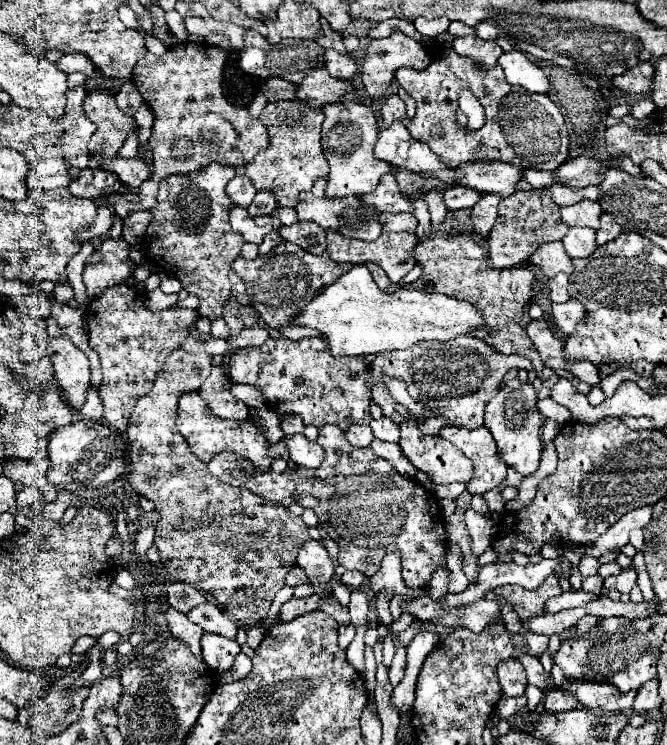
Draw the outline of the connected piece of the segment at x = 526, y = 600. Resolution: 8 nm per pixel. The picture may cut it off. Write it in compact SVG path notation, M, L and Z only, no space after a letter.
M552 574L534 592L530 592L530 590L526 590L526 588L522 588L521 586L506 586L496 588L496 594L500 594L502 598L506 598L512 604L512 608L516 610L516 614L520 616L520 620L532 620L532 616L546 614L544 612L546 602L550 598L554 598L554 596L560 596L562 590L560 590L560 584L558 584L558 574Z

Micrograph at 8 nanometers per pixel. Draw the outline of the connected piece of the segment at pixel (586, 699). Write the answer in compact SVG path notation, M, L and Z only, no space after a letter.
M564 680L562 688L572 692L578 702L596 712L628 712L634 704L636 692L622 694L612 684L596 684L584 680Z

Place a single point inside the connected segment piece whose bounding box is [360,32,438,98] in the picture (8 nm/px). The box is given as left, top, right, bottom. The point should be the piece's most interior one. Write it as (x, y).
(383, 57)

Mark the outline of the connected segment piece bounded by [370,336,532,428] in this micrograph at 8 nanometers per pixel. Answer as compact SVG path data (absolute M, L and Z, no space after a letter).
M458 336L456 340L446 342L420 342L406 350L396 352L380 352L374 356L370 364L370 374L374 376L374 388L372 388L372 400L382 408L382 414L396 424L404 420L420 422L426 416L412 416L402 404L396 404L392 400L388 388L384 388L384 376L388 378L400 378L406 384L422 384L422 404L424 408L432 408L432 412L440 412L442 418L448 420L450 426L466 426L466 428L478 428L484 422L484 406L496 390L500 388L500 382L504 374L514 366L526 366L532 370L532 364L526 358L520 356L504 356L496 352L492 346L488 346L484 340L472 338L472 336Z

